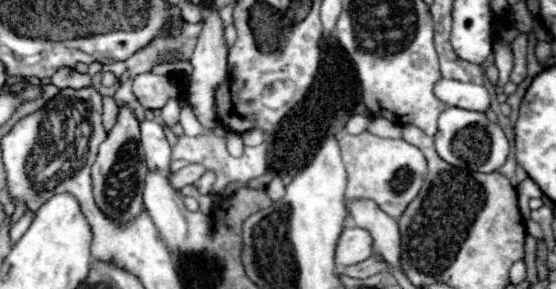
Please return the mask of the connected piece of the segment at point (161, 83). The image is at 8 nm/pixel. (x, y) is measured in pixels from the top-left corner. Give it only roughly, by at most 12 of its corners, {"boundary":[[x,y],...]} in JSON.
{"boundary":[[142,73],[134,95],[148,109],[178,99],[178,77]]}

